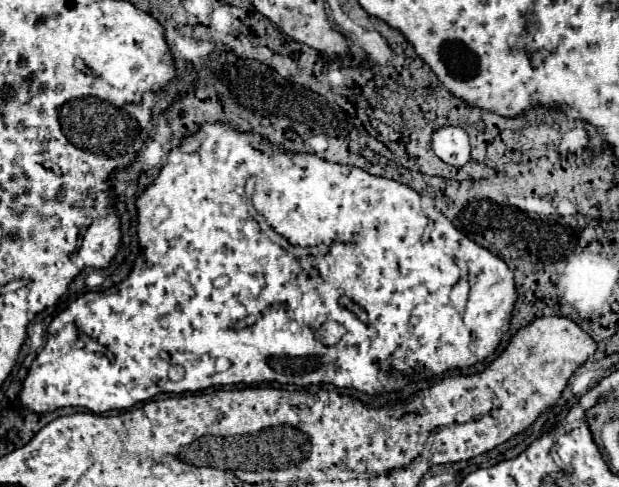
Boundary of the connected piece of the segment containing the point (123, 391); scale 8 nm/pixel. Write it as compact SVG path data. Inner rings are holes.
M224 121L204 123L194 135L184 137L184 141L178 147L170 149L168 161L162 165L156 179L136 197L136 211L138 211L136 229L138 229L140 253L138 253L138 257L132 265L130 275L122 283L110 287L110 291L104 291L104 293L88 291L88 293L84 293L82 297L72 301L64 311L60 311L52 319L52 323L46 329L48 331L46 345L36 355L36 359L32 361L30 371L28 371L28 375L22 383L22 389L20 389L20 405L24 409L28 409L32 413L50 413L50 411L56 411L60 407L84 407L92 413L106 413L106 411L130 409L136 403L148 401L150 395L154 397L158 393L184 393L184 391L196 393L196 391L204 391L208 387L218 387L218 385L238 385L238 383L254 385L254 383L264 383L264 381L278 381L282 385L300 385L300 387L328 383L328 385L334 385L338 389L356 389L356 391L362 391L362 393L368 393L368 395L384 395L386 389L384 389L384 385L378 377L382 359L388 359L392 363L390 375L394 377L394 391L400 391L404 387L404 381L396 379L396 375L400 375L400 377L410 375L410 373L418 375L424 369L432 371L432 375L442 375L450 369L466 369L470 365L476 365L476 363L488 359L496 351L502 337L508 333L512 311L516 307L516 297L518 297L516 295L516 281L514 281L514 275L508 269L508 265L498 255L490 253L488 249L476 245L466 235L462 235L452 225L452 221L448 221L438 209L422 207L420 193L416 193L408 185L404 185L400 181L370 175L370 173L366 173L358 167L328 163L328 161L324 161L324 159L320 159L318 155L312 155L312 153L284 151L282 147L272 145L262 135L258 135L254 131L238 133L230 123L224 123ZM250 179L254 181L252 203L250 203L250 197L246 195L246 185L248 185ZM432 213L434 213L434 229L430 233L430 241L422 241L422 233L424 233L428 221L432 219ZM263 219L272 231L282 235L288 243L292 243L296 247L332 245L332 249L326 255L318 255L318 257L306 255L302 259L296 259L294 255L284 251L280 245L276 245L264 233L264 229L260 225ZM456 255L464 257L468 261L468 265L476 265L476 271L470 269L470 297L468 297L468 303L466 303L462 313L452 307L450 297L448 297L450 289L458 283L458 265L454 261ZM314 267L318 267L318 271L320 271L318 275L312 273ZM340 295L350 295L350 299L366 311L368 319L362 321L352 311L340 307L338 305ZM327 321L338 321L337 323L346 327L346 335L331 347L322 344L315 337L315 331ZM162 351L170 351L170 361L164 361L160 357ZM218 355L230 355L232 367L228 371L222 371L222 373L214 371L214 359ZM172 365L186 367L186 375L180 381L170 381L168 371L170 371Z

